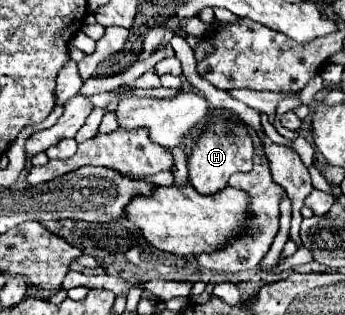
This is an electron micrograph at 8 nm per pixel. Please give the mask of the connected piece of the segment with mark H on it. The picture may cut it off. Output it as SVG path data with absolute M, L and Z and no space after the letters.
M213 116L207 128L199 134L193 150L187 158L189 182L201 194L215 194L227 186L227 180L235 172L249 172L253 168L253 140L247 126L233 116Z

